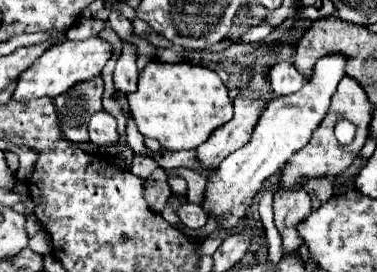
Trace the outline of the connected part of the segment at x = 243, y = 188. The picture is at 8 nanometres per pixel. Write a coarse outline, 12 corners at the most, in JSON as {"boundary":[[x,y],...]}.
{"boundary":[[320,57],[220,163],[204,203],[224,229],[310,141],[348,57]]}

